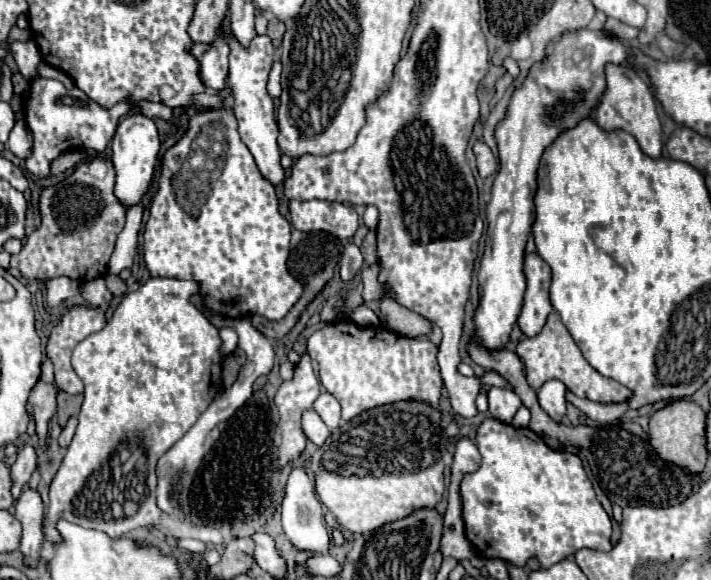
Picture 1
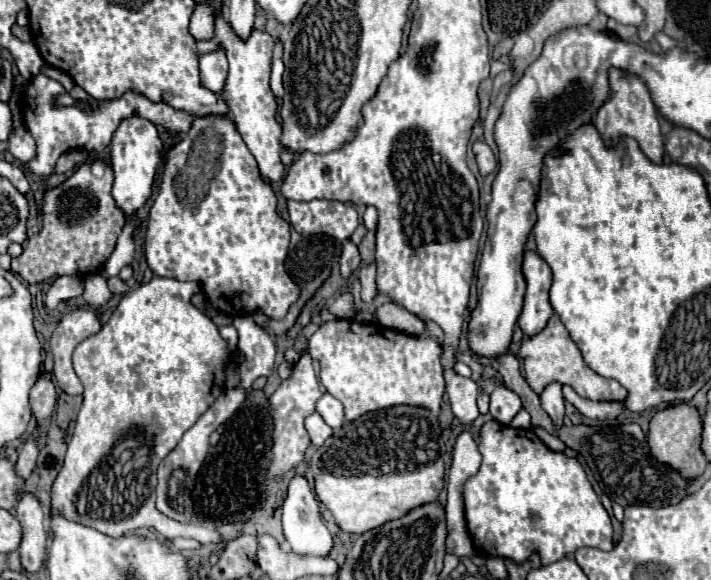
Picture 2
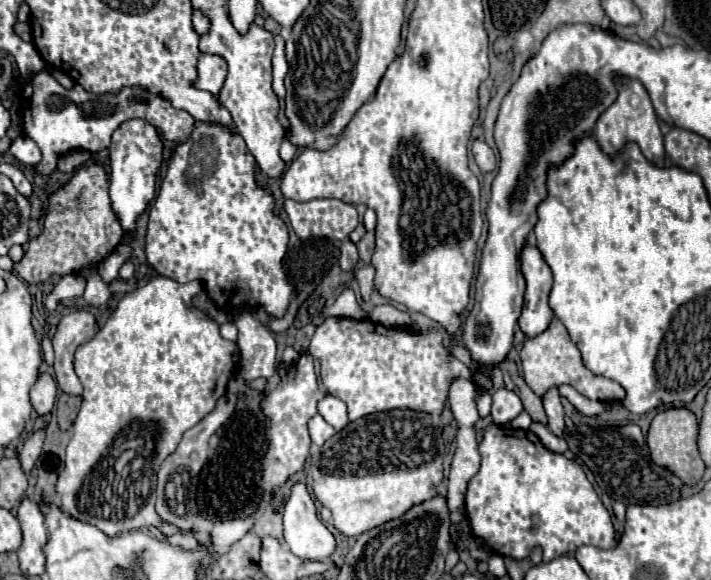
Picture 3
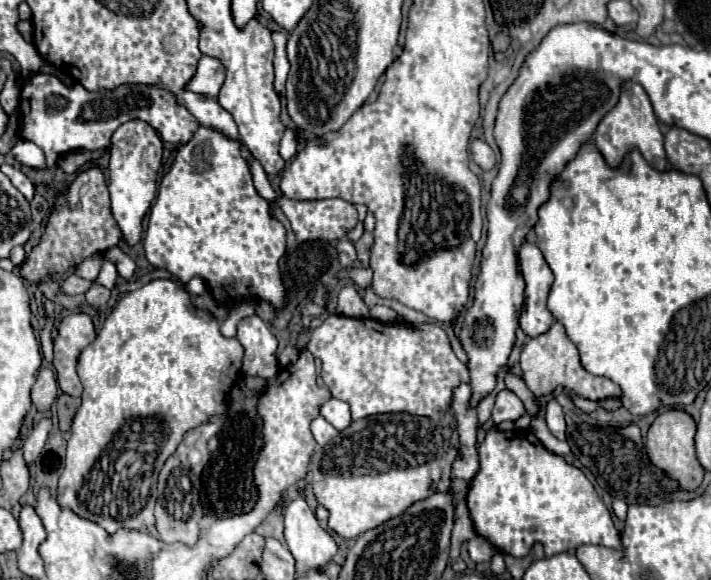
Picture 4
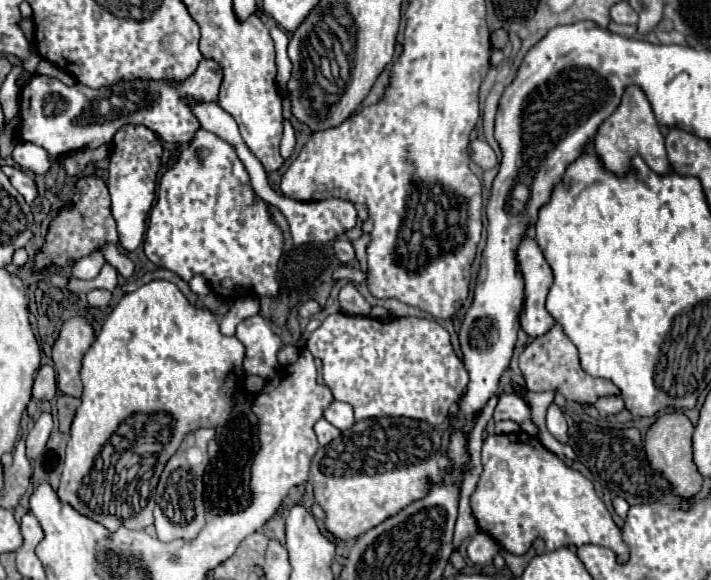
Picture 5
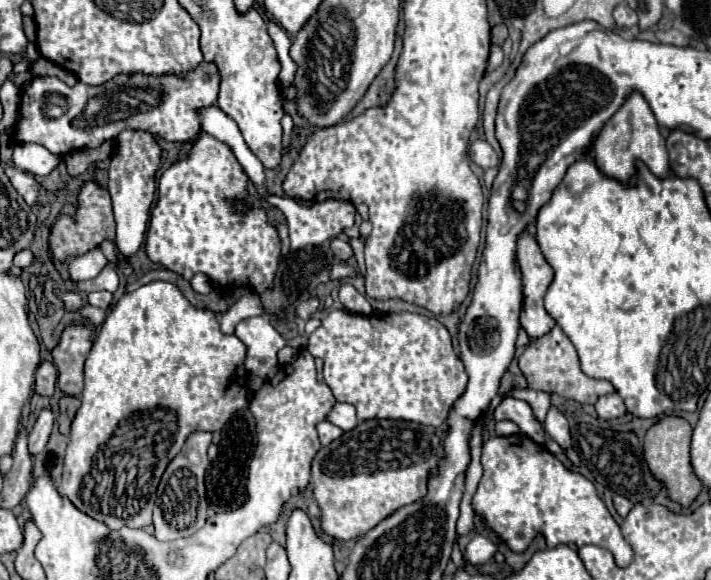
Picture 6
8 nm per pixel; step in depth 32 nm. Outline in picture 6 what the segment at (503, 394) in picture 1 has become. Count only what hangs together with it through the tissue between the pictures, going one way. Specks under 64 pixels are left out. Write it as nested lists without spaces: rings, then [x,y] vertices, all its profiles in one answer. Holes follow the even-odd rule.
[[[504,396],[494,410],[494,420],[512,420],[520,426],[522,434],[536,440],[538,444],[544,444],[544,428],[536,422],[530,406],[524,400],[518,400],[514,396]]]

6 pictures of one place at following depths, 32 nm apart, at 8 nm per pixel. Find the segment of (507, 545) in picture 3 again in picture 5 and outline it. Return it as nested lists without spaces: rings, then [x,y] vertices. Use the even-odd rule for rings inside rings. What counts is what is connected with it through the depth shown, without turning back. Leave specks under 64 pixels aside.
[[[490,434],[482,444],[482,468],[476,490],[470,496],[472,516],[476,518],[478,530],[510,554],[526,554],[532,542],[540,538],[548,552],[598,544],[614,550],[620,562],[628,560],[628,548],[622,542],[620,528],[598,498],[592,482],[578,470],[566,466],[536,438],[532,446],[524,440],[524,434]]]

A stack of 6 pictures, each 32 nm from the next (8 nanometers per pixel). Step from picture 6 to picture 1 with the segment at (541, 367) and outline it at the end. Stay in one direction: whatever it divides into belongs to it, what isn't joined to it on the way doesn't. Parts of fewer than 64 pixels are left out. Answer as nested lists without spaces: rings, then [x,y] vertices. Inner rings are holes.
[[[552,312],[546,320],[544,330],[534,336],[534,338],[522,338],[516,344],[516,352],[520,356],[520,360],[524,362],[525,374],[528,384],[536,390],[538,386],[542,386],[546,380],[550,378],[558,378],[562,380],[576,396],[580,398],[588,398],[592,402],[602,402],[602,404],[612,404],[612,402],[628,402],[628,398],[632,398],[632,390],[618,384],[612,378],[604,378],[602,374],[598,374],[582,356],[580,348],[574,344],[570,332],[566,330],[566,326],[562,324],[560,316],[556,312]]]

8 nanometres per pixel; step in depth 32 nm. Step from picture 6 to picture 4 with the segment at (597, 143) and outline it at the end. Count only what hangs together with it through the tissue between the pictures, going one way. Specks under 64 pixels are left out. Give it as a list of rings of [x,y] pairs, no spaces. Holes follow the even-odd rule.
[[[628,82],[624,86],[624,90],[620,92],[618,104],[600,120],[600,124],[594,132],[594,144],[598,146],[598,150],[604,154],[604,158],[612,166],[630,148],[638,148],[642,152],[642,156],[648,160],[648,164],[654,166],[656,170],[666,170],[666,164],[668,164],[666,152],[664,152],[664,136],[658,128],[658,120],[656,120],[656,114],[652,110],[650,98],[648,98],[646,90],[636,82]]]

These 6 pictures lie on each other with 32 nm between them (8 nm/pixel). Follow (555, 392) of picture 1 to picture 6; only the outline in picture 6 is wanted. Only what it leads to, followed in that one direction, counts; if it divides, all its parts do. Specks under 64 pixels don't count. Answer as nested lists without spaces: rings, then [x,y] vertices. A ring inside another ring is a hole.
[[[550,408],[548,410],[548,416],[546,416],[546,422],[544,422],[544,428],[546,432],[562,446],[562,448],[570,448],[572,446],[572,440],[570,440],[570,426],[568,426],[568,420],[566,416],[558,410],[558,408]]]

